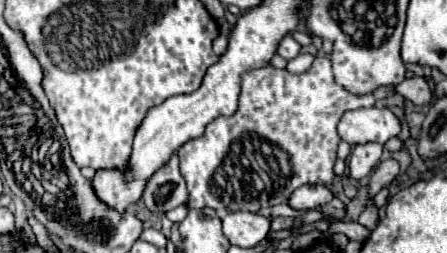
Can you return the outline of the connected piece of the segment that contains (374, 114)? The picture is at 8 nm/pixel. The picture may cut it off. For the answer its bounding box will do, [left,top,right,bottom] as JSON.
[338,108,400,146]

